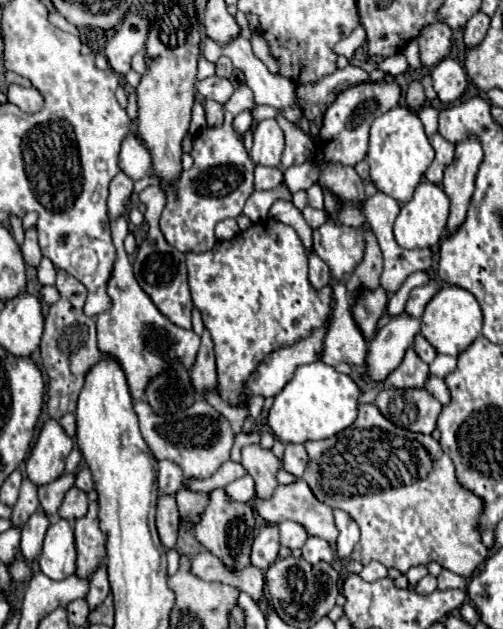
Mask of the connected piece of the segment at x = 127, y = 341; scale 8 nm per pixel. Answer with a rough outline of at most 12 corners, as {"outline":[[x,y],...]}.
{"outline":[[112,225],[112,307],[96,317],[100,353],[118,361],[130,395],[180,359],[190,371],[200,337],[166,319],[136,283]]}

